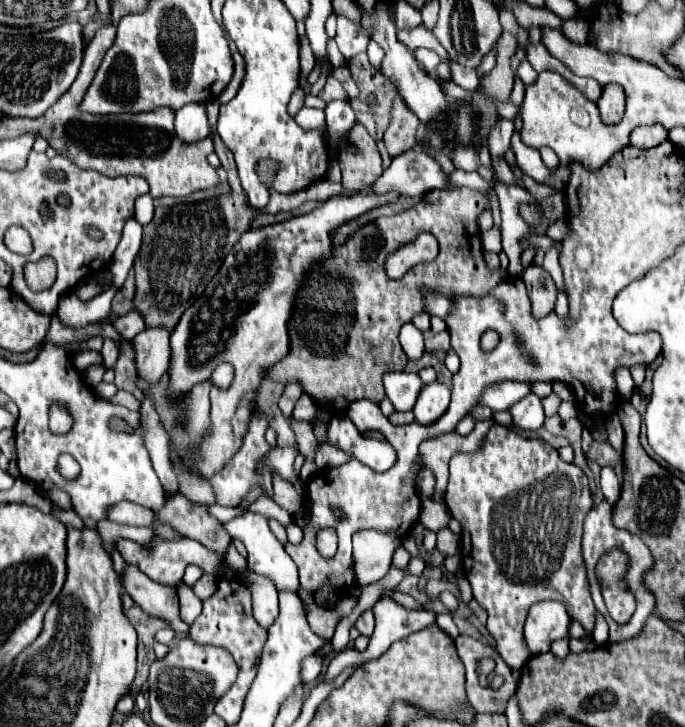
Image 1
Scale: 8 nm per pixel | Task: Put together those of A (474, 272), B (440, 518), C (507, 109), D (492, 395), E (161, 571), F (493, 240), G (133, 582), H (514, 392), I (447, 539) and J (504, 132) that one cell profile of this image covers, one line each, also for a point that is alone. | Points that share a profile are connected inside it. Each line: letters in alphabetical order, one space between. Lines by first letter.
A
B
C
D H
E
F
G
I
J

